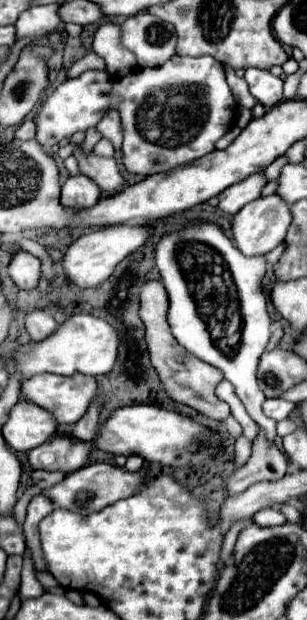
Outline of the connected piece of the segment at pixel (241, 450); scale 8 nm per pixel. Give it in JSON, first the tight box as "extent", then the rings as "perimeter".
{"extent":[235,435,251,467],"perimeter":[[[245,435],[237,437],[237,441],[235,441],[235,465],[241,467],[249,455],[251,455],[251,441],[247,441]]]}

